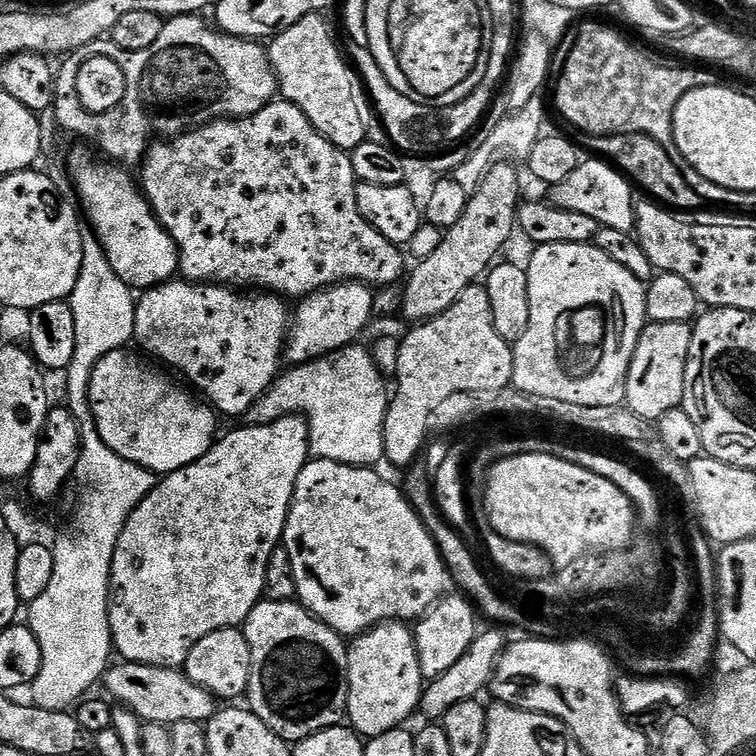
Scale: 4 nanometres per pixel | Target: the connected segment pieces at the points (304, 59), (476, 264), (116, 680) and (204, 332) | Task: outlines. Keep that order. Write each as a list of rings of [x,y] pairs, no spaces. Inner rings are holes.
[[[313,14],[294,22],[271,37],[267,45],[268,61],[276,71],[278,92],[288,100],[331,144],[351,154],[369,139],[368,123],[374,120],[370,97],[353,65],[340,53],[325,17]]]
[[[493,162],[480,184],[468,197],[468,205],[462,218],[454,222],[441,238],[438,250],[409,271],[403,285],[404,301],[400,312],[411,322],[433,320],[438,314],[450,310],[462,290],[477,283],[492,267],[491,259],[505,245],[506,238],[516,226],[516,210],[521,203],[520,176],[516,173],[515,163]],[[408,280],[408,285],[407,284]]]
[[[116,662],[104,673],[102,688],[109,692],[107,695],[117,705],[129,708],[135,716],[140,717],[141,721],[150,724],[169,726],[178,722],[204,724],[218,711],[216,697],[202,690],[202,686],[190,682],[190,678],[180,668],[159,668],[149,664]]]
[[[176,278],[157,288],[147,289],[137,299],[134,340],[162,363],[177,368],[189,380],[187,383],[221,417],[243,417],[252,409],[254,402],[258,402],[258,398],[272,387],[282,371],[282,357],[290,327],[290,308],[284,304],[287,303],[275,294],[245,294],[232,286],[194,284]]]

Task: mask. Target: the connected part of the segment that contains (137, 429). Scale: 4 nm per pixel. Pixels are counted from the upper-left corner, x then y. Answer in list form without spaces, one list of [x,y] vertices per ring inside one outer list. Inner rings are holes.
[[[132,350],[106,354],[102,362],[94,366],[94,374],[88,378],[88,401],[102,442],[106,442],[114,454],[157,474],[177,472],[198,462],[198,458],[205,456],[217,439],[218,416],[207,403],[197,399],[187,387],[184,388],[179,388],[170,377],[155,372],[150,365],[143,364]]]

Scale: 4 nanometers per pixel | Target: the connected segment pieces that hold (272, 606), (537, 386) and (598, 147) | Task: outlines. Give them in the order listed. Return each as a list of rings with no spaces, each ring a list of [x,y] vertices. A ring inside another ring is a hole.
[[[261,599],[244,620],[242,631],[250,646],[250,682],[247,707],[262,718],[274,734],[295,742],[318,734],[318,730],[335,728],[348,715],[348,650],[345,637],[326,626],[296,600],[274,602]]]
[[[595,243],[539,245],[530,259],[527,273],[530,286],[530,326],[526,326],[526,334],[522,334],[522,338],[515,341],[512,349],[514,370],[512,371],[511,387],[516,388],[519,392],[534,394],[538,398],[558,398],[558,402],[574,402],[574,406],[621,407],[624,404],[630,362],[634,358],[634,350],[638,346],[640,331],[646,327],[648,320],[645,281],[634,278],[634,274],[630,274],[630,270],[626,270],[626,266],[618,266],[618,262],[614,262],[614,258],[610,258],[610,254],[598,250]]]
[[[588,136],[586,142],[596,151],[593,153],[599,154],[605,161],[615,165],[639,191],[641,188],[642,191],[649,192],[654,199],[661,200],[664,203],[661,205],[672,210],[701,207],[702,201],[698,198],[698,194],[694,194],[694,190],[690,190],[690,186],[686,186],[686,178],[682,178],[680,173],[681,168],[674,166],[674,162],[670,162],[670,154],[666,154],[666,150],[662,150],[662,146],[658,146],[658,142],[654,142],[654,138],[649,136]]]

